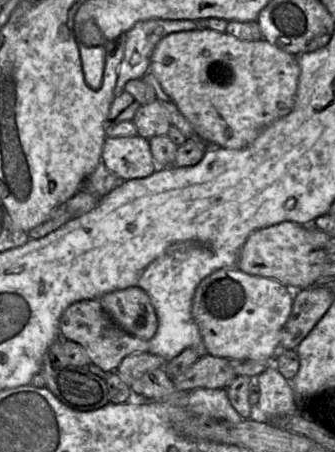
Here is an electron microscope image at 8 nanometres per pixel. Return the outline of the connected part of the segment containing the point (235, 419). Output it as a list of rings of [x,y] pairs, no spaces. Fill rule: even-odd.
[[[225,388],[191,390],[187,393],[187,406],[183,408],[197,415],[209,416],[230,423],[238,423],[242,420],[229,402]]]

